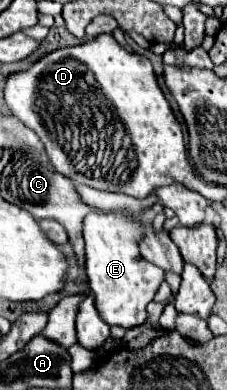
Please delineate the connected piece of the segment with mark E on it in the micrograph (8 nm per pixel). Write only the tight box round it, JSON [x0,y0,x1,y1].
[83,211,165,327]

